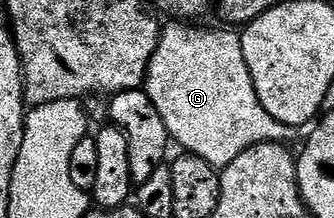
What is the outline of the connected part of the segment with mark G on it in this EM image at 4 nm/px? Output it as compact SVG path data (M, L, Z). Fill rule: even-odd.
M185 22L170 24L173 24L170 28L168 25L161 29L161 40L149 63L143 90L149 95L151 102L155 102L155 110L159 110L159 118L163 118L163 126L167 126L170 141L176 147L178 144L188 155L203 158L203 162L207 162L212 168L223 170L228 164L235 162L235 158L239 158L243 150L251 150L251 146L285 144L295 136L294 129L271 118L271 114L263 110L259 94L255 94L251 70L247 70L247 58L243 58L240 35L236 31L189 28L193 26Z

